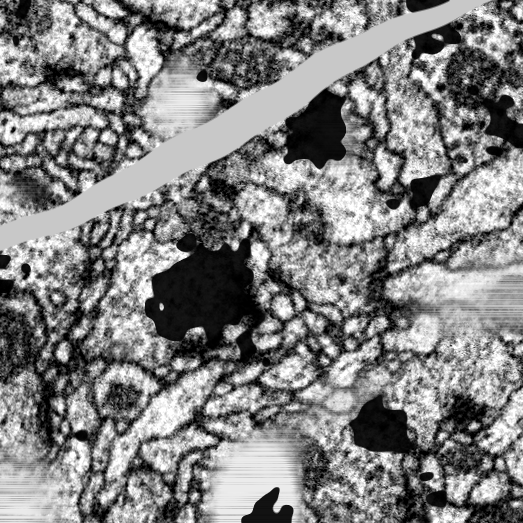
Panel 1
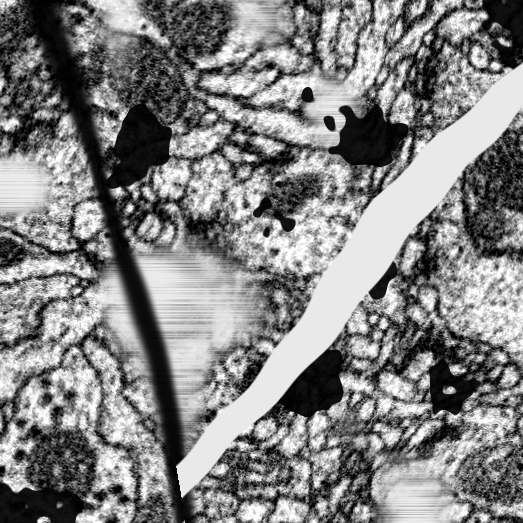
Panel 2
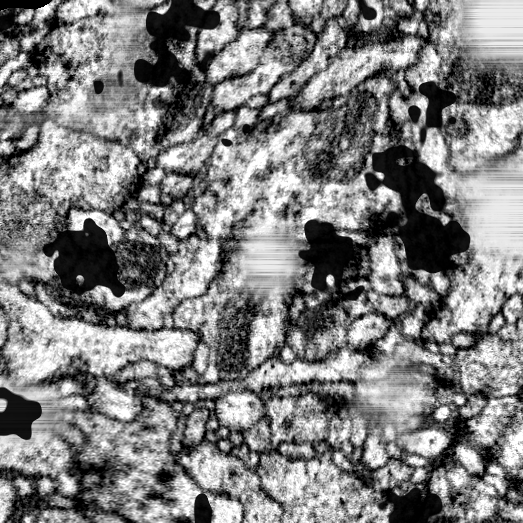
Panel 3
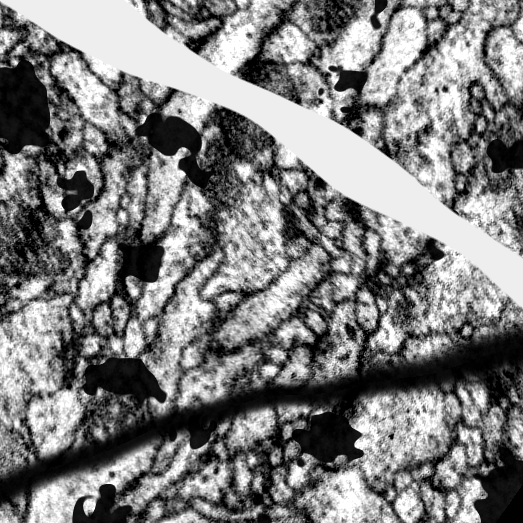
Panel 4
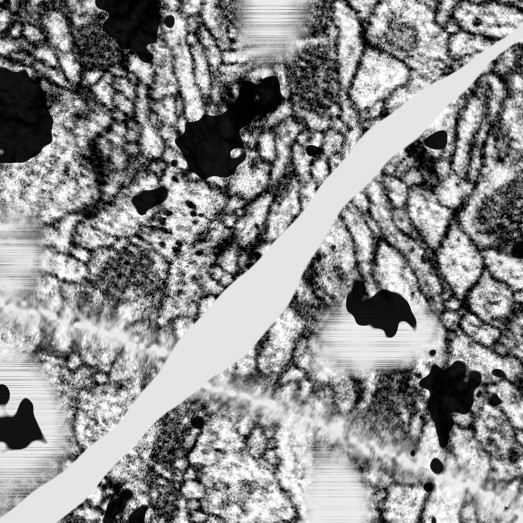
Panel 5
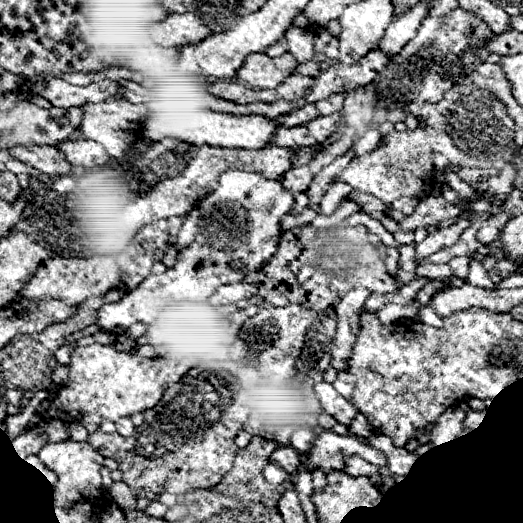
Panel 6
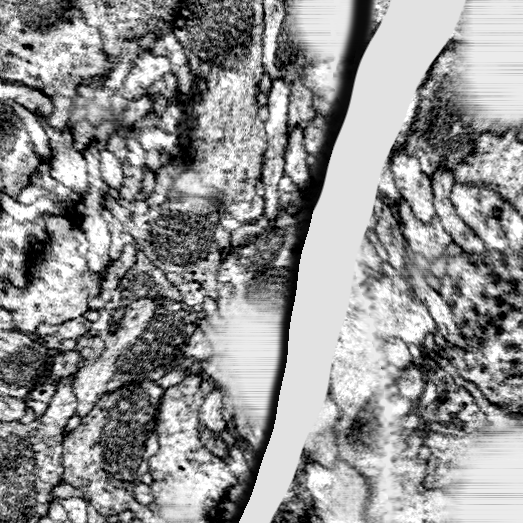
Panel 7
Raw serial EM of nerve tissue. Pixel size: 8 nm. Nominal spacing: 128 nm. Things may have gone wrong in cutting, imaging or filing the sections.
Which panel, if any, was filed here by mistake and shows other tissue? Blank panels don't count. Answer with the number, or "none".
none

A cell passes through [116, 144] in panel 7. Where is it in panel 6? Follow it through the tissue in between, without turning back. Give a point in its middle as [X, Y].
[432, 270]

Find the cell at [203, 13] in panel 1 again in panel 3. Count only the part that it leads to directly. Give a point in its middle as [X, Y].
[386, 478]

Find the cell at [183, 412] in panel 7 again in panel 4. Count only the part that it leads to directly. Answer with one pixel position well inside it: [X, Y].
[429, 111]

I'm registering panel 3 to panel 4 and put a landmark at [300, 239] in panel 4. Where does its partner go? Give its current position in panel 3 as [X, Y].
[381, 229]

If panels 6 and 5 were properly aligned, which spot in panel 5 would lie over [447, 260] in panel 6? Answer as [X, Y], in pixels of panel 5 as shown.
[134, 101]

